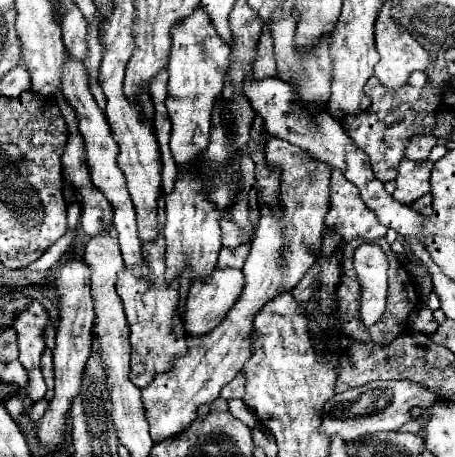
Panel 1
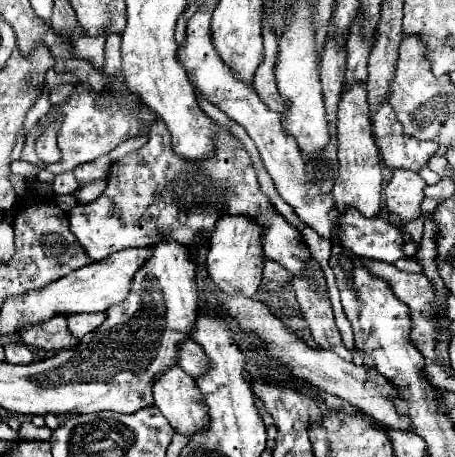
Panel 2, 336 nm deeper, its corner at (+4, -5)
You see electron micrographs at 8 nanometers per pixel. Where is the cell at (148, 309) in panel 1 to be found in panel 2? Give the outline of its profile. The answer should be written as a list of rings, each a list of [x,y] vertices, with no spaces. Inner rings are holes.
[[[179,366],[165,370],[155,380],[153,396],[155,396],[155,406],[169,420],[169,424],[175,428],[175,432],[191,438],[209,426],[209,410],[205,406],[205,398],[201,398],[201,392],[197,390],[195,380],[191,376],[187,376]]]

